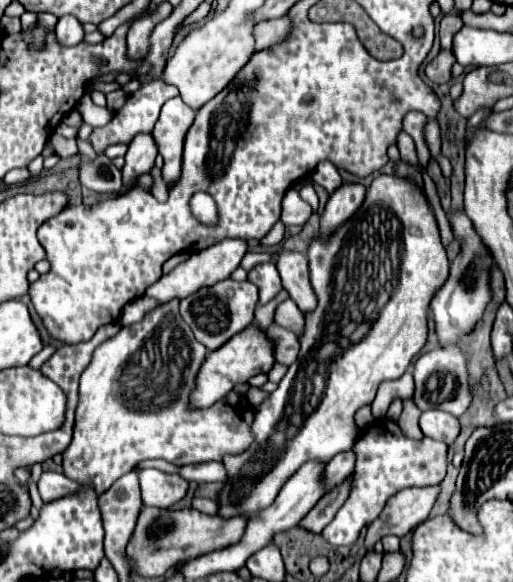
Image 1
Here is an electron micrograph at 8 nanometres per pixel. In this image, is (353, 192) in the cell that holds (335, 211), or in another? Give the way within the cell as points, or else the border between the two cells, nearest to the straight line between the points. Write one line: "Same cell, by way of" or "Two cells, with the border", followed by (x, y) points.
Same cell, by way of (336, 202)

